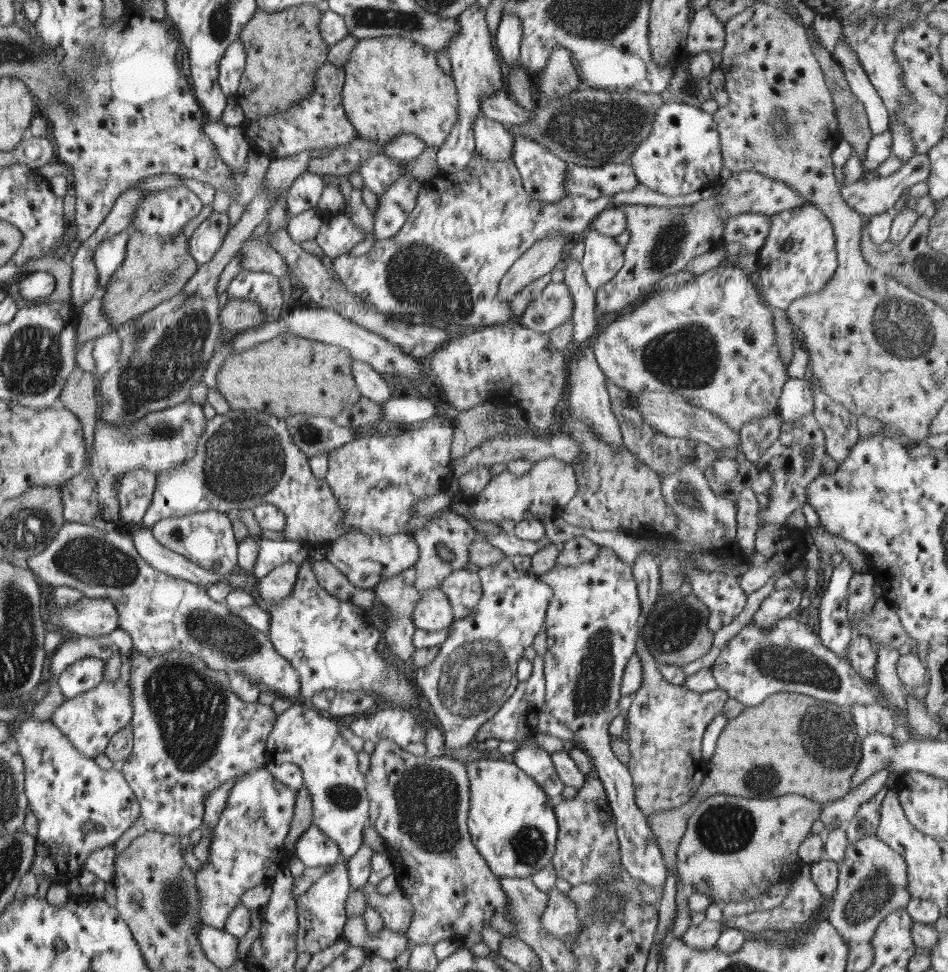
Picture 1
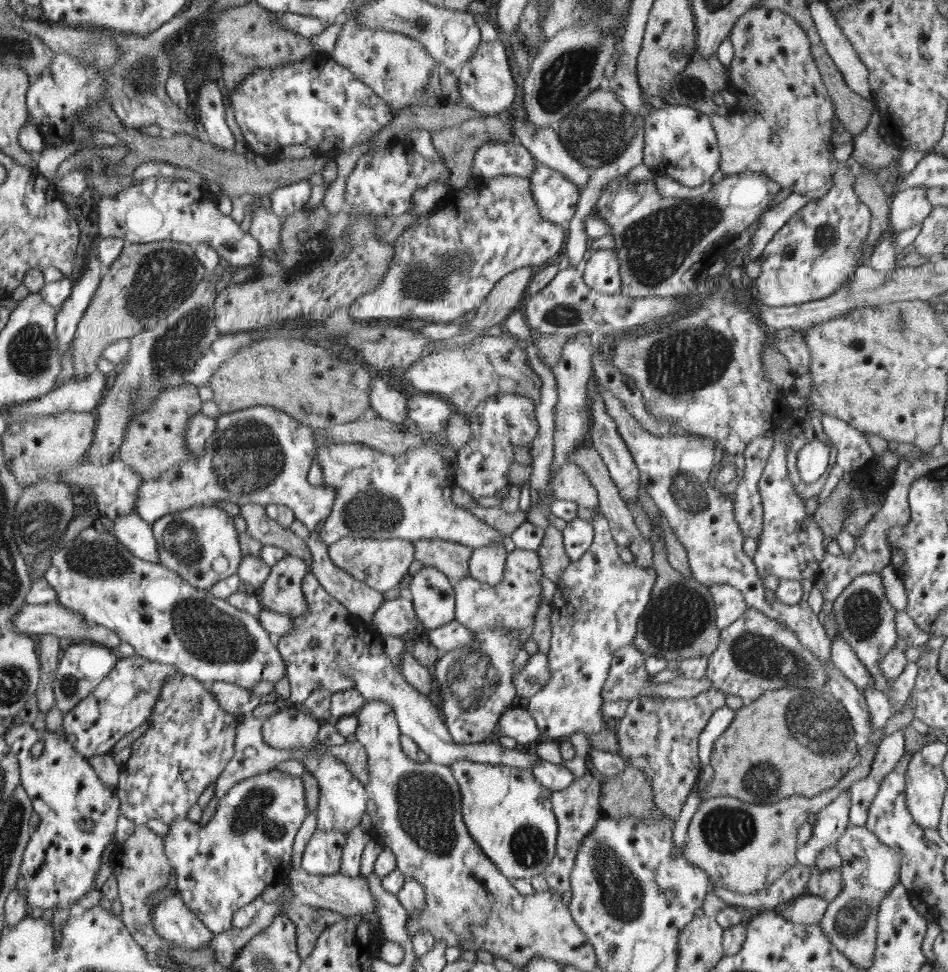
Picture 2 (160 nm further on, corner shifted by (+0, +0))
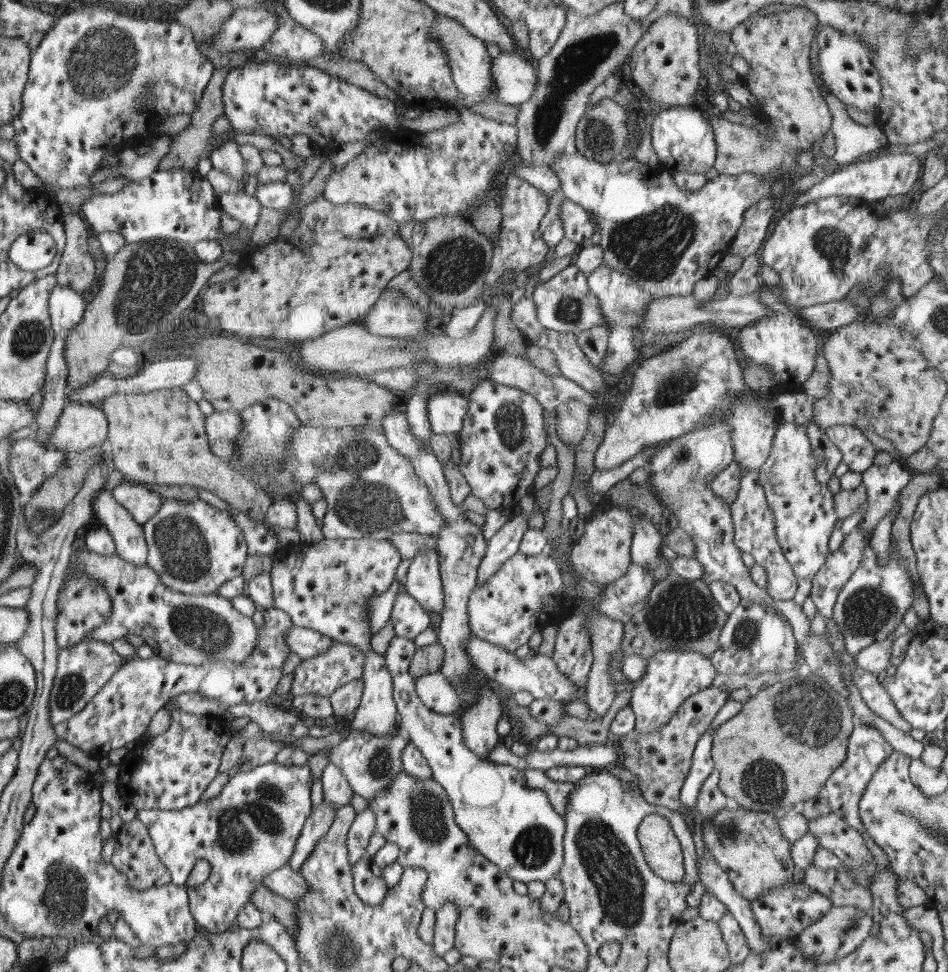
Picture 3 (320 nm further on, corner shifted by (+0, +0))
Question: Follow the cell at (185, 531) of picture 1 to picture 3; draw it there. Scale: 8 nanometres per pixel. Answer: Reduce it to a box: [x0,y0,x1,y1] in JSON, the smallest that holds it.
[143,499,249,595]

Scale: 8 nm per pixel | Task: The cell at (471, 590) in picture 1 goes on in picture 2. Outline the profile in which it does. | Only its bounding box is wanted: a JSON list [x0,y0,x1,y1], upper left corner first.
[453,549,544,646]

